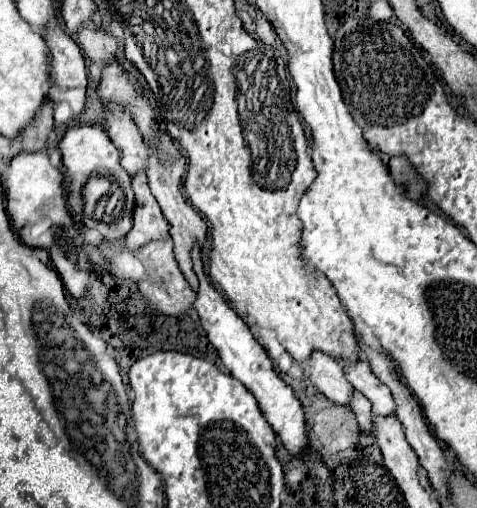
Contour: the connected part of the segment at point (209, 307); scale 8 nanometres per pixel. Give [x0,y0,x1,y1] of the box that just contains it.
[191,246,309,456]

